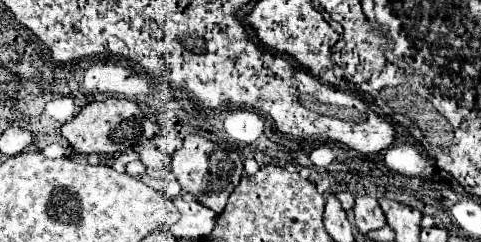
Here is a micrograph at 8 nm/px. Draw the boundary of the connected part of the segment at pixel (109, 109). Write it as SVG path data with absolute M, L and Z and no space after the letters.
M105 99L85 105L73 121L61 125L63 137L77 153L123 153L141 139L151 139L159 131L159 125L143 115L139 105L129 99Z

